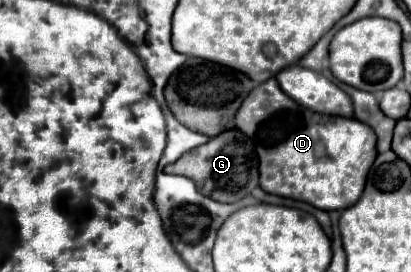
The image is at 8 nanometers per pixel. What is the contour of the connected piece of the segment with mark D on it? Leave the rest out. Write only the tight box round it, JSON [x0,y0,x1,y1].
[234,77,376,211]

